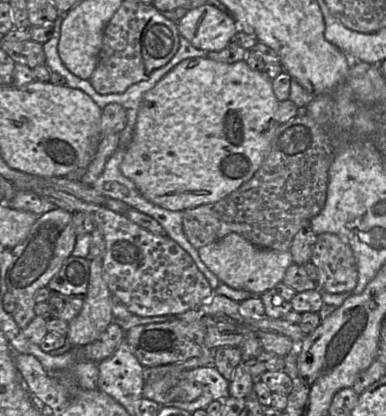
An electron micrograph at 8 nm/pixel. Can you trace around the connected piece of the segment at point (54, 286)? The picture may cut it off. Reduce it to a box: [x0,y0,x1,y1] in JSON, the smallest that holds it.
[47,255,89,301]

